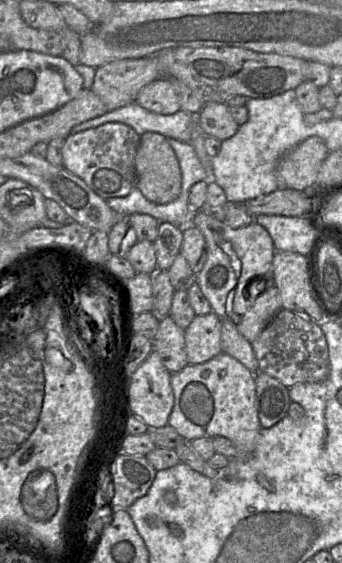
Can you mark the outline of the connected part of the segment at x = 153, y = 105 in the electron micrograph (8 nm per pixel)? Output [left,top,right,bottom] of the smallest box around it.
[135,77,180,115]

